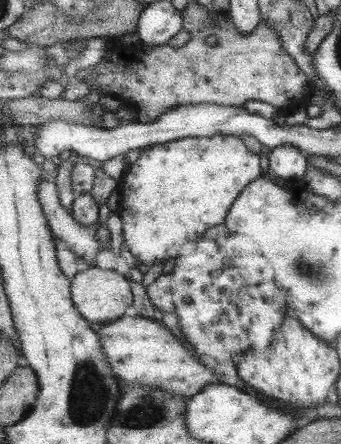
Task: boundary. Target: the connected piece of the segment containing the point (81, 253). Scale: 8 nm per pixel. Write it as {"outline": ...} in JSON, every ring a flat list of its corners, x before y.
{"outline":[[53,177,40,182,40,202,56,238,63,240,76,257,84,258,90,266,96,266,96,254,101,249,97,226,80,224,68,212,68,208,62,206,58,185]]}

